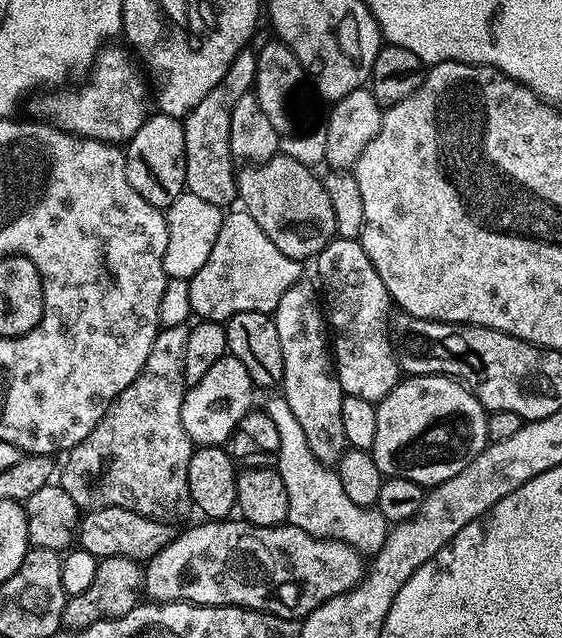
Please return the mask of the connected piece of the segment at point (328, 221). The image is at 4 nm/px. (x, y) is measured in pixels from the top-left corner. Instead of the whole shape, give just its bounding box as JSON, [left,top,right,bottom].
[238,152,337,260]

